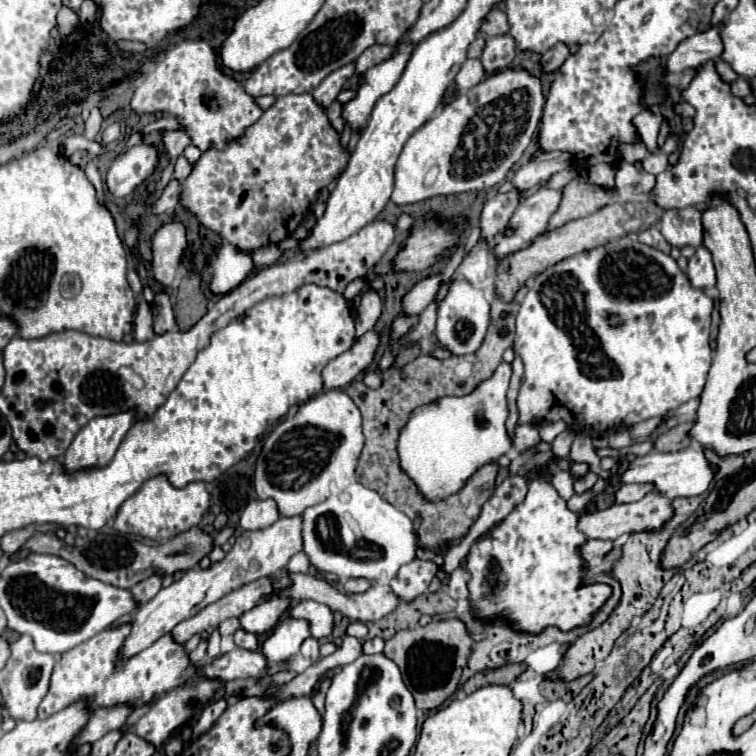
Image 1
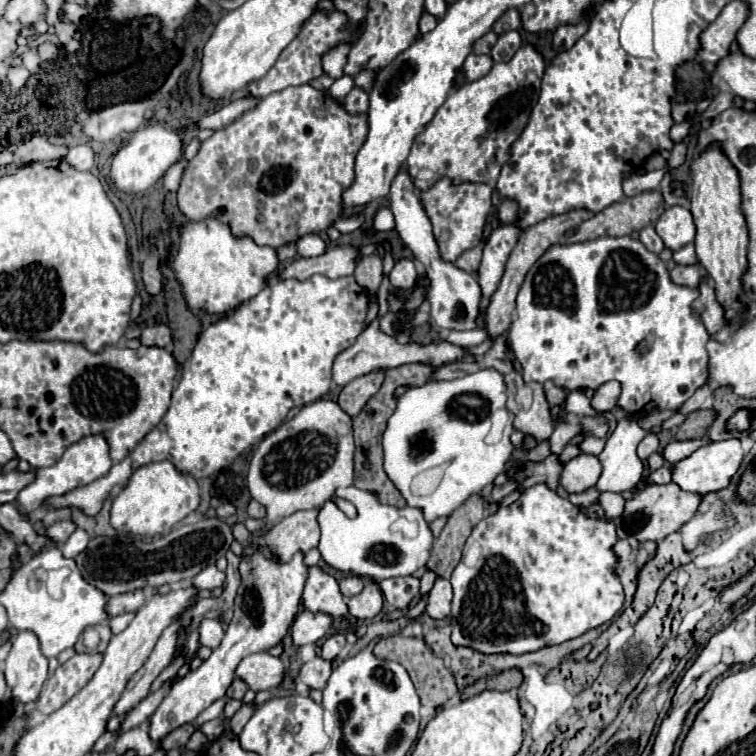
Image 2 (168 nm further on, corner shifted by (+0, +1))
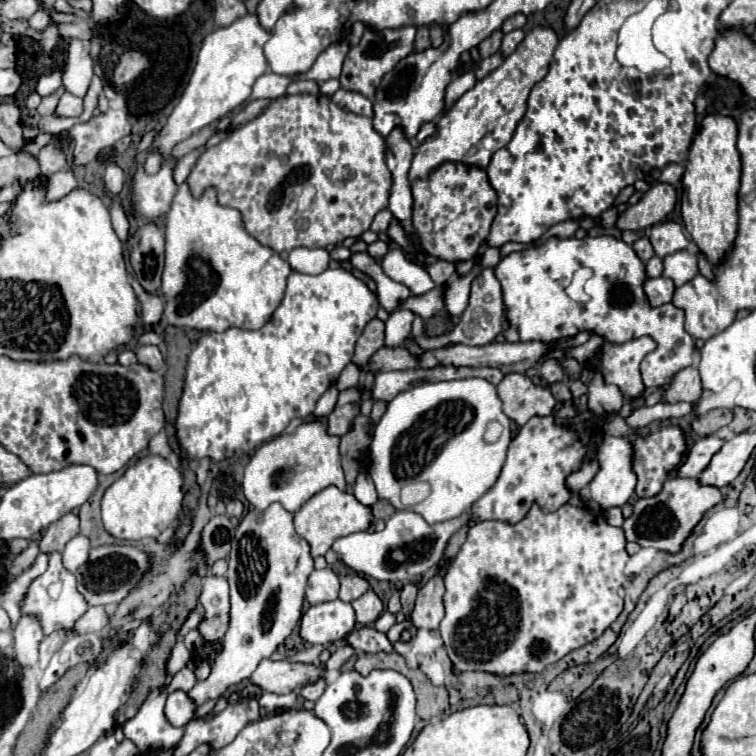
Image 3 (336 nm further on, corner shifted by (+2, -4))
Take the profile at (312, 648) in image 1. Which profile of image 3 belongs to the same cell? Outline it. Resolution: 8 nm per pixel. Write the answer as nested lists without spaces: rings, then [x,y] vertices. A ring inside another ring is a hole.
[[[320,679],[320,681],[312,683],[312,685],[306,685],[306,687],[302,687],[300,695],[302,695],[304,699],[308,699],[308,701],[316,701],[316,699],[322,695],[324,687],[326,687],[326,681],[324,681],[324,679]]]

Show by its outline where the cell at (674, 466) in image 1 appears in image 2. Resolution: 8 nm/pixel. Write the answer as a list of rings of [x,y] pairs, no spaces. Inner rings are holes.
[[[730,438],[730,440],[722,440],[722,442],[710,442],[702,448],[698,448],[688,458],[684,458],[684,460],[670,466],[672,482],[676,482],[682,490],[692,492],[692,494],[716,492],[716,490],[722,490],[730,484],[730,478],[736,474],[740,462],[742,462],[742,444],[740,444],[740,440]]]

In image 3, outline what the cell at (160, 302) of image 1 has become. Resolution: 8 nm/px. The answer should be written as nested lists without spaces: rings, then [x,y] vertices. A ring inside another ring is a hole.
[[[140,345],[136,349],[136,357],[138,357],[138,363],[150,367],[152,371],[164,369],[164,357],[162,357],[160,349],[154,345]]]

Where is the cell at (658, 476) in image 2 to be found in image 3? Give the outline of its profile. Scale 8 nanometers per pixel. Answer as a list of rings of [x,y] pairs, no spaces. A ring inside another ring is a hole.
[[[716,435],[698,438],[698,441],[692,445],[692,451],[688,451],[684,463],[678,467],[678,475],[680,477],[698,477],[710,465],[710,459],[720,451],[722,443],[724,443],[724,439],[720,439]]]

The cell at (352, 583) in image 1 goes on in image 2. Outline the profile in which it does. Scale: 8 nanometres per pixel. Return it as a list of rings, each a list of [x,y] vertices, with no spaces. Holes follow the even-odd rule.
[[[346,576],[346,578],[340,582],[340,592],[342,592],[346,598],[350,598],[350,596],[354,596],[354,594],[360,594],[362,588],[364,588],[364,582],[362,582],[362,578],[358,578],[358,576]]]

